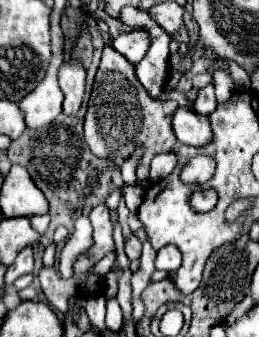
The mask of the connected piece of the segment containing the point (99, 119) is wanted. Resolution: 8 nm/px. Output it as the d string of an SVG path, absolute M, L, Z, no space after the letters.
M105 45L89 97L89 107L85 113L85 141L97 157L109 159L115 165L121 165L135 151L137 145L143 145L145 155L139 161L137 177L147 179L151 159L159 153L169 153L177 147L177 137L171 125L177 107L179 103L175 101L159 101L149 97L145 89L137 85L135 67L113 47Z

